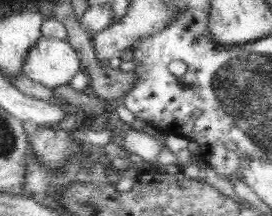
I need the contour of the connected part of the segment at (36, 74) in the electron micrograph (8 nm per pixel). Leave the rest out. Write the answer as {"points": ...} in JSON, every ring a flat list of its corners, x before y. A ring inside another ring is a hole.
{"points":[[41,35,36,46,28,52,25,59,23,72,34,81,45,85,47,88,65,88,65,84,73,84,73,76,81,72,81,59,77,51,66,40,47,38]]}

